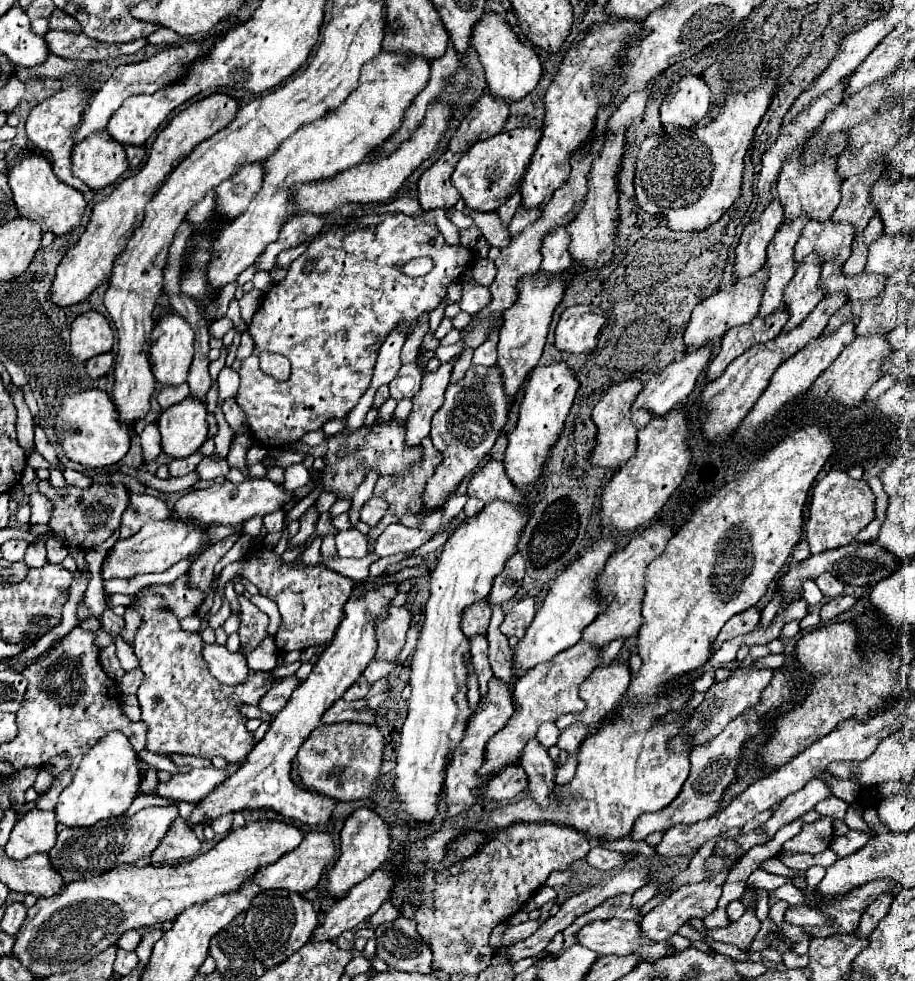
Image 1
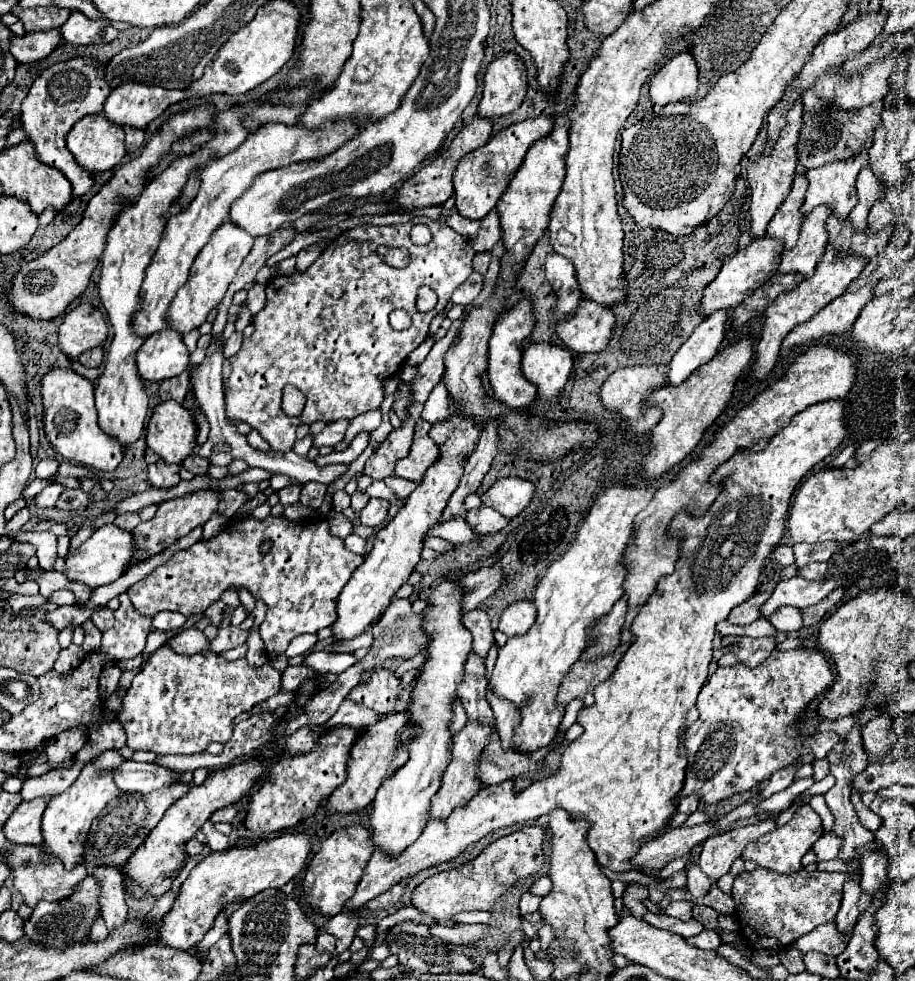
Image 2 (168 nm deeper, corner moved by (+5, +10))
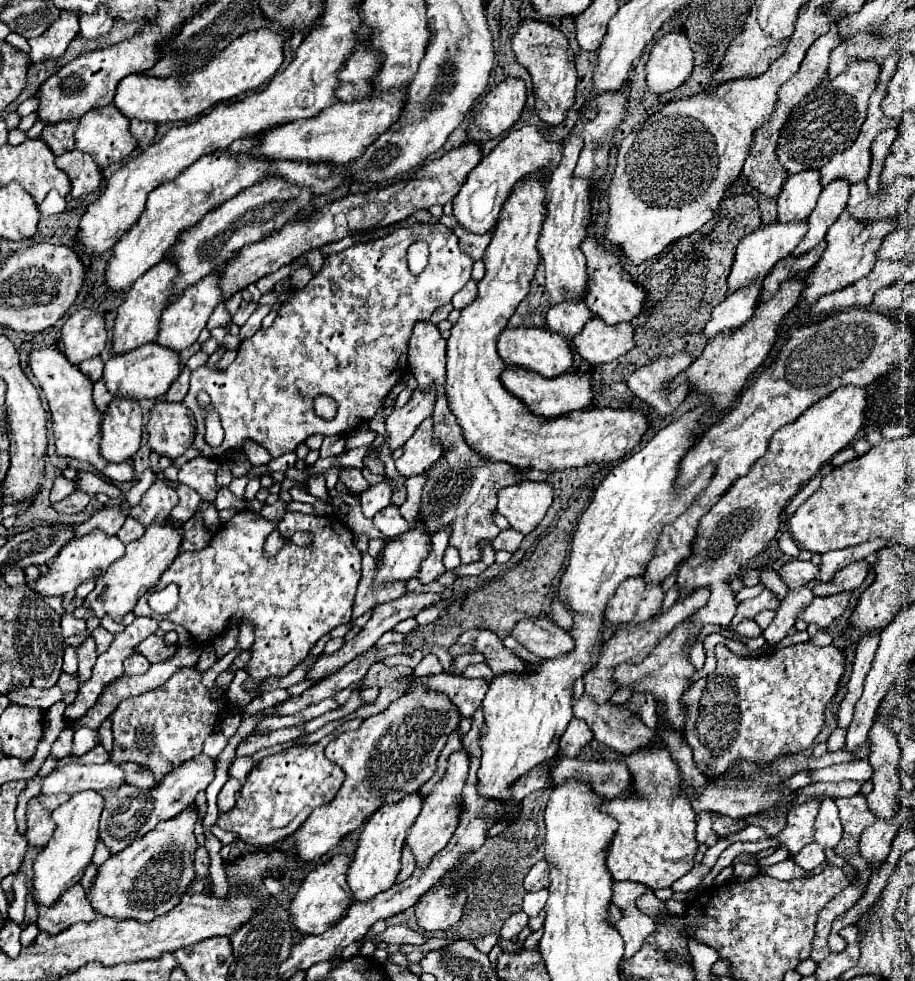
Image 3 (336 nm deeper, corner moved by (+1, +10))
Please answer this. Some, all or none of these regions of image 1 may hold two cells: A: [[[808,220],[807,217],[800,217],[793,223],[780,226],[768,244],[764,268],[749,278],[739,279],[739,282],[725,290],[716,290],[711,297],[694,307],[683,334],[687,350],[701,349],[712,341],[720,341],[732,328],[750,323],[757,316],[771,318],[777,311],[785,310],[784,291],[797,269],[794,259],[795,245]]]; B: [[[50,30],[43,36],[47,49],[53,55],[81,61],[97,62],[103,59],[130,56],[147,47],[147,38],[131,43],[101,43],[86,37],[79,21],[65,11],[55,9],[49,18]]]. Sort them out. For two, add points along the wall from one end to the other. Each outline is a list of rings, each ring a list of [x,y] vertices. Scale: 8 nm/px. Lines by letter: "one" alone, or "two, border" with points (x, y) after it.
A: two, border (764, 267), (767, 274), (758, 310), (759, 315)
B: two, border (50, 30), (58, 29), (80, 33)

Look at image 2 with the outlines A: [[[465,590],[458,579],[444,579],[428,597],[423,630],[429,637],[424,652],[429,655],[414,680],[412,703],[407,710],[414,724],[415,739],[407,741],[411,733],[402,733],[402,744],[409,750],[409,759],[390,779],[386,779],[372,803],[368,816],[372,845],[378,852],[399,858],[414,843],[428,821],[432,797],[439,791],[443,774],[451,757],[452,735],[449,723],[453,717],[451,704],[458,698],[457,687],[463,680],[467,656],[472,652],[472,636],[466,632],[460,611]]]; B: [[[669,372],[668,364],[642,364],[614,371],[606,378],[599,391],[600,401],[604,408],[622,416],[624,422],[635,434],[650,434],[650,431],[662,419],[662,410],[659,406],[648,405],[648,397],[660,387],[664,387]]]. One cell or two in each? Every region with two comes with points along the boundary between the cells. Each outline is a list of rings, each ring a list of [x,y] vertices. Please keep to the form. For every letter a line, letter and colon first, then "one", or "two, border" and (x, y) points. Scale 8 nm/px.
A: one
B: one

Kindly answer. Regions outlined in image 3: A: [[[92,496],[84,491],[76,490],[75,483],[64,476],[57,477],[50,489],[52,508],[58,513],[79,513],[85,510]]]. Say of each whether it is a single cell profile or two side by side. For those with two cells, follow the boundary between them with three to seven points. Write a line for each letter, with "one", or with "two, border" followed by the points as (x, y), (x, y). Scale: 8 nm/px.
A: two, border (76, 490), (69, 496), (52, 504)

